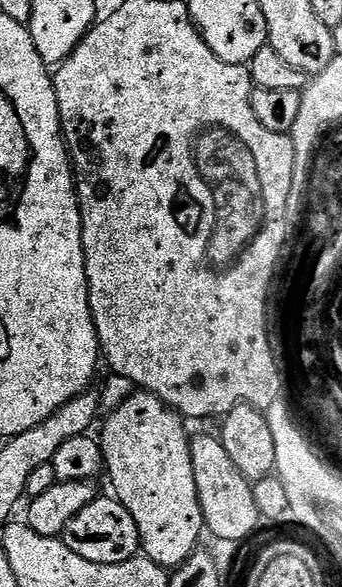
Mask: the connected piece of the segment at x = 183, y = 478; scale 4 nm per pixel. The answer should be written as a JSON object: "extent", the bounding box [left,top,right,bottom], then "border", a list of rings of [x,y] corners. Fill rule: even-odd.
{"extent":[101,392,205,568],"border":[[[131,392],[127,399],[112,412],[107,418],[107,423],[103,426],[103,438],[101,437],[101,445],[103,448],[103,464],[105,467],[106,477],[111,477],[111,486],[113,489],[114,497],[118,498],[119,503],[125,508],[129,508],[129,516],[133,516],[133,520],[137,520],[137,532],[139,533],[139,545],[142,553],[149,560],[153,560],[159,566],[164,568],[174,568],[179,566],[190,558],[192,554],[196,553],[197,547],[195,546],[199,542],[199,537],[205,534],[205,527],[203,524],[203,509],[199,503],[199,497],[197,496],[197,488],[195,484],[195,477],[193,476],[193,466],[191,464],[191,441],[189,439],[189,433],[183,425],[185,425],[184,419],[175,411],[163,403],[162,400],[146,392]]]}

